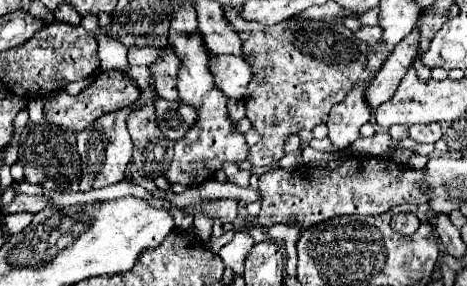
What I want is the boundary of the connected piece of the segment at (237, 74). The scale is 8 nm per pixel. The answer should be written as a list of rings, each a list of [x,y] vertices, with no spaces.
[[[212,55],[208,69],[214,77],[214,85],[228,99],[242,99],[246,93],[246,85],[252,79],[250,65],[236,55]]]

